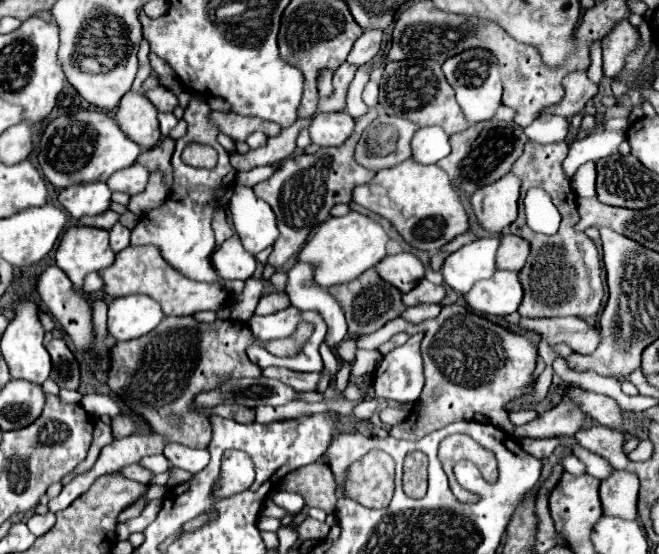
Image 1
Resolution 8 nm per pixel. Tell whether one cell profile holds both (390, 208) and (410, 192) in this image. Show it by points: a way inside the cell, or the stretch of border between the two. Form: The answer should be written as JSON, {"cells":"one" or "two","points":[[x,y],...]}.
{"cells":"one","points":[[400,204]]}

